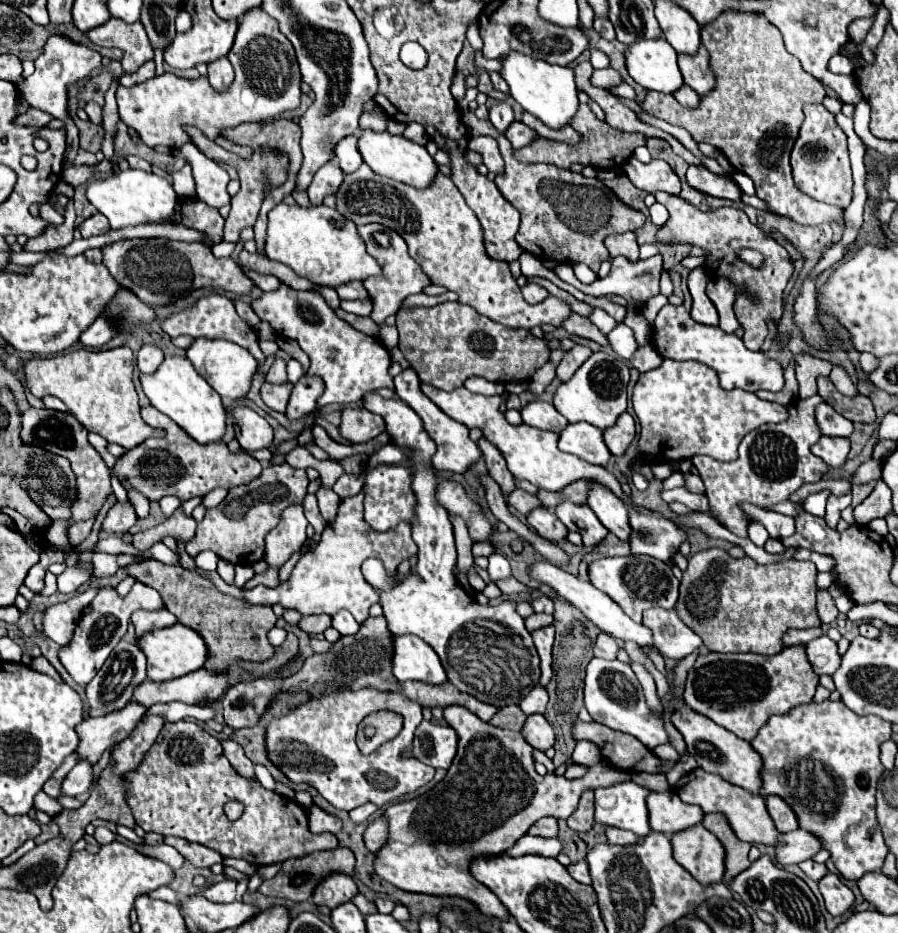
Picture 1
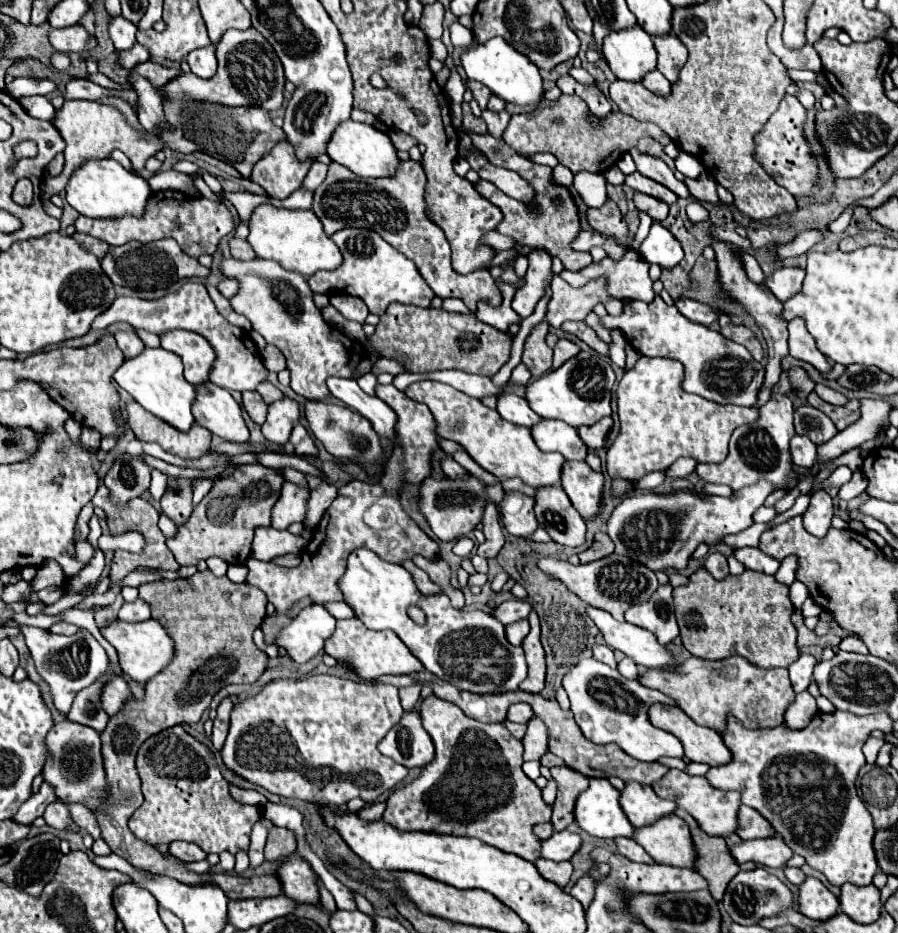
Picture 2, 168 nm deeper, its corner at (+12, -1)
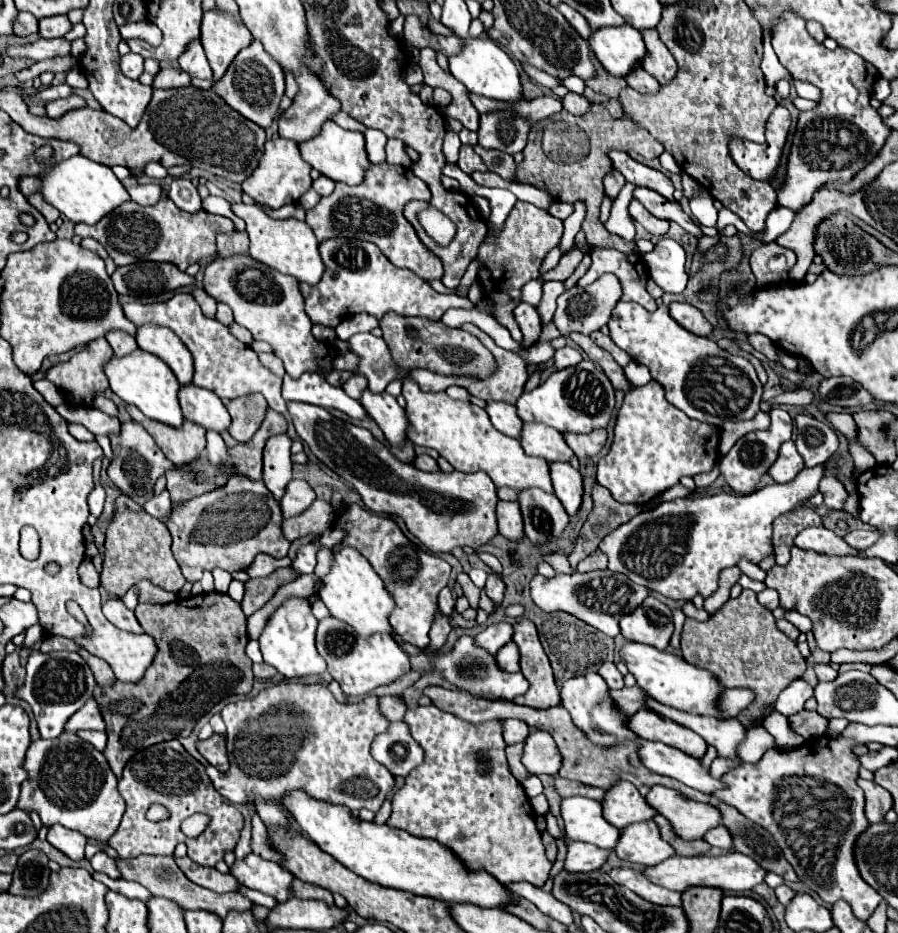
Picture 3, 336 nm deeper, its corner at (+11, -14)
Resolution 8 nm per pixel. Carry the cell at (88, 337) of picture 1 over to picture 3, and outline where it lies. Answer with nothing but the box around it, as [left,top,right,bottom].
[123,293,287,413]

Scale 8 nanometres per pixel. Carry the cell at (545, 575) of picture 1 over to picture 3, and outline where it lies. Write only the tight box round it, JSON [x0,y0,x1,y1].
[619,641,721,715]

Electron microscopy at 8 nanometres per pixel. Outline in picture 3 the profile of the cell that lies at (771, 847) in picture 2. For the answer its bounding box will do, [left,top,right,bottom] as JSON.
[643,853,767,893]

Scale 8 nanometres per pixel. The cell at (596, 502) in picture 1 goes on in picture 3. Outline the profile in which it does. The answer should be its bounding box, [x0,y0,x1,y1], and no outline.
[551,463,583,517]

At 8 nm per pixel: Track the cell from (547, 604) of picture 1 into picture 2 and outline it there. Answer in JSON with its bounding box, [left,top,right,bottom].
[490,600,532,626]

